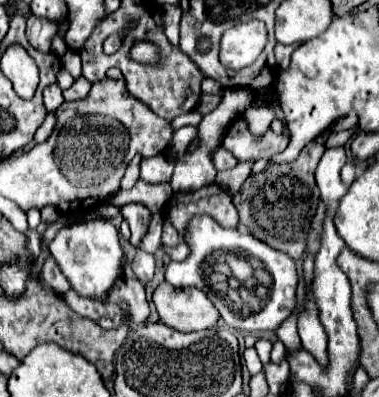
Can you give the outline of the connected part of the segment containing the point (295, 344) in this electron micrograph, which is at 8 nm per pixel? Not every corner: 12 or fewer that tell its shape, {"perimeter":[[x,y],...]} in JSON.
{"perimeter":[[305,303],[277,329],[277,337],[286,351],[301,348],[297,331],[299,314]]}

